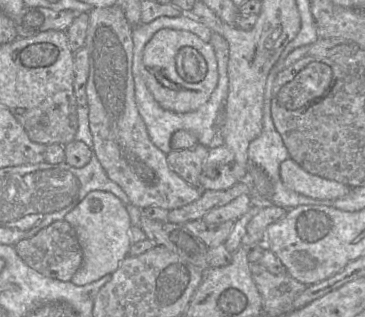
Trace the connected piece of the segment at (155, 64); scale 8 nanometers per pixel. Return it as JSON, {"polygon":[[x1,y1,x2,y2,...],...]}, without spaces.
{"polygon":[[161,29,153,35,144,48,142,77,146,87,163,109,175,113,195,111,208,101,218,82,218,66,214,48,210,42,202,41,191,32]]}

